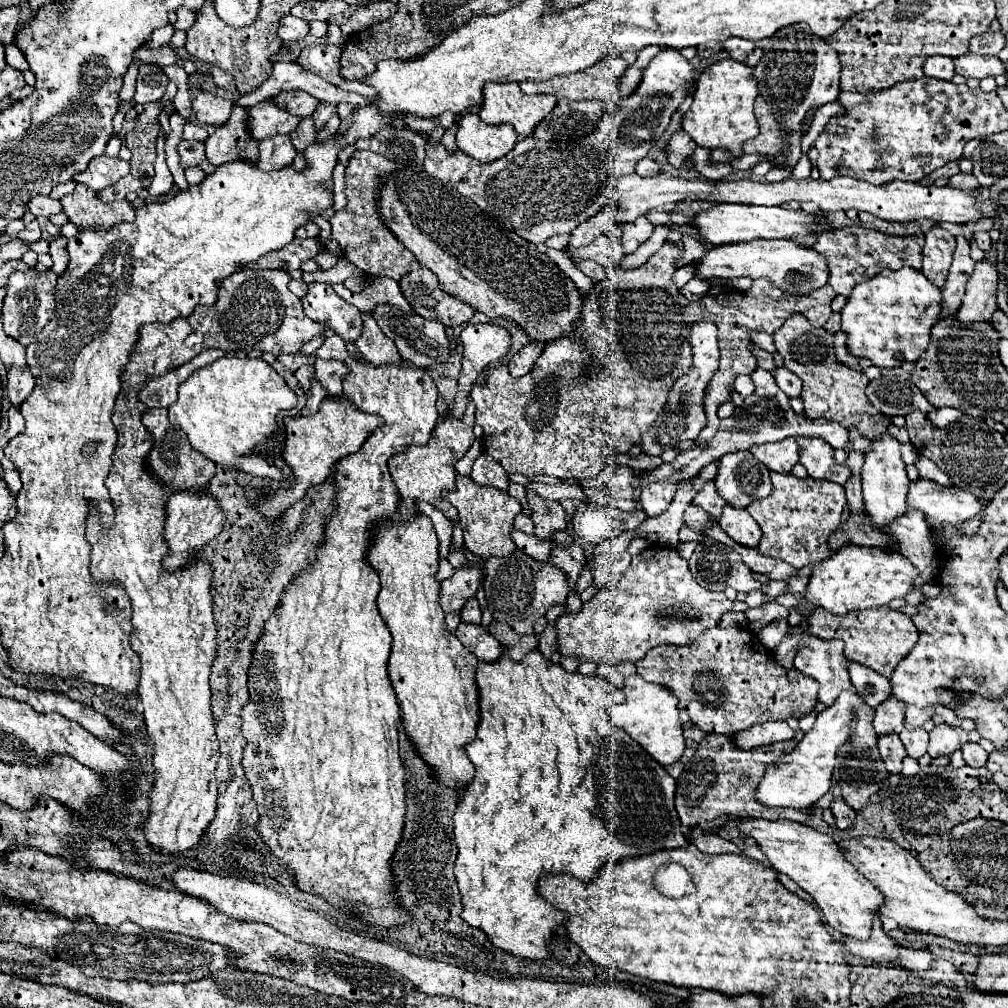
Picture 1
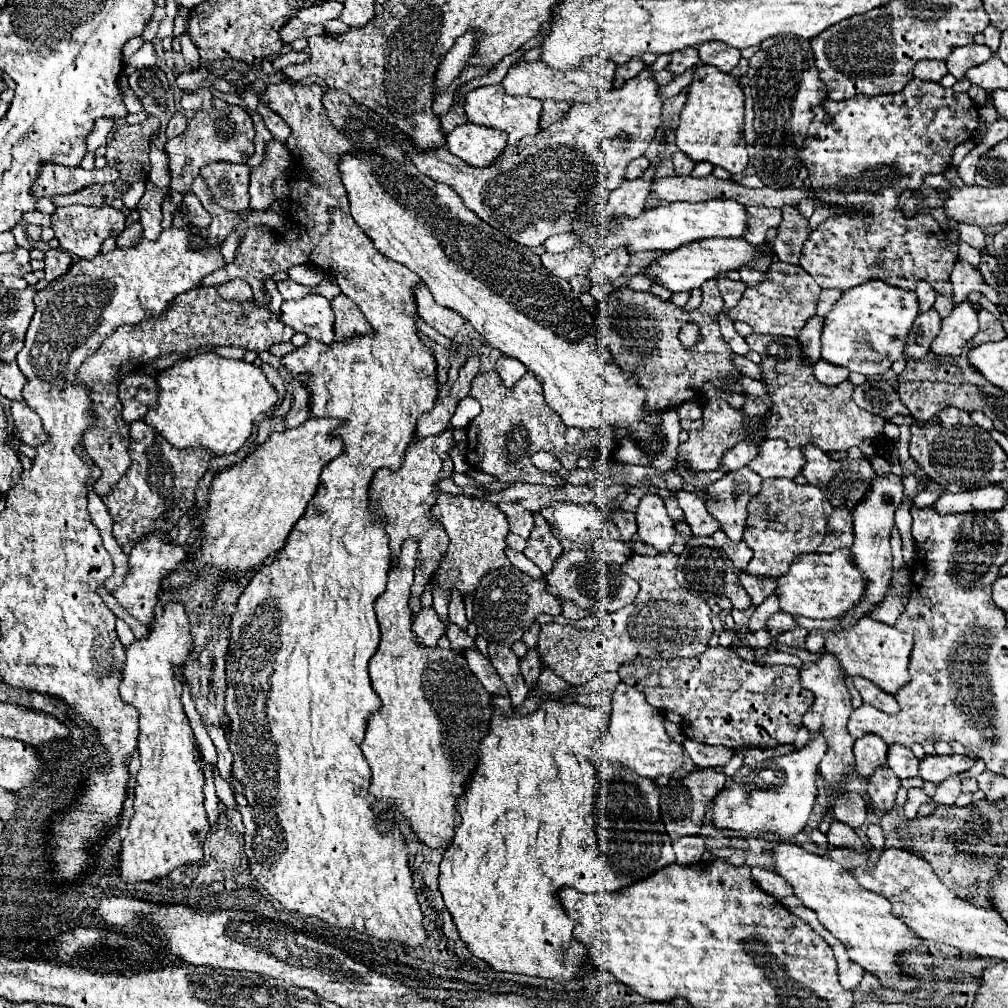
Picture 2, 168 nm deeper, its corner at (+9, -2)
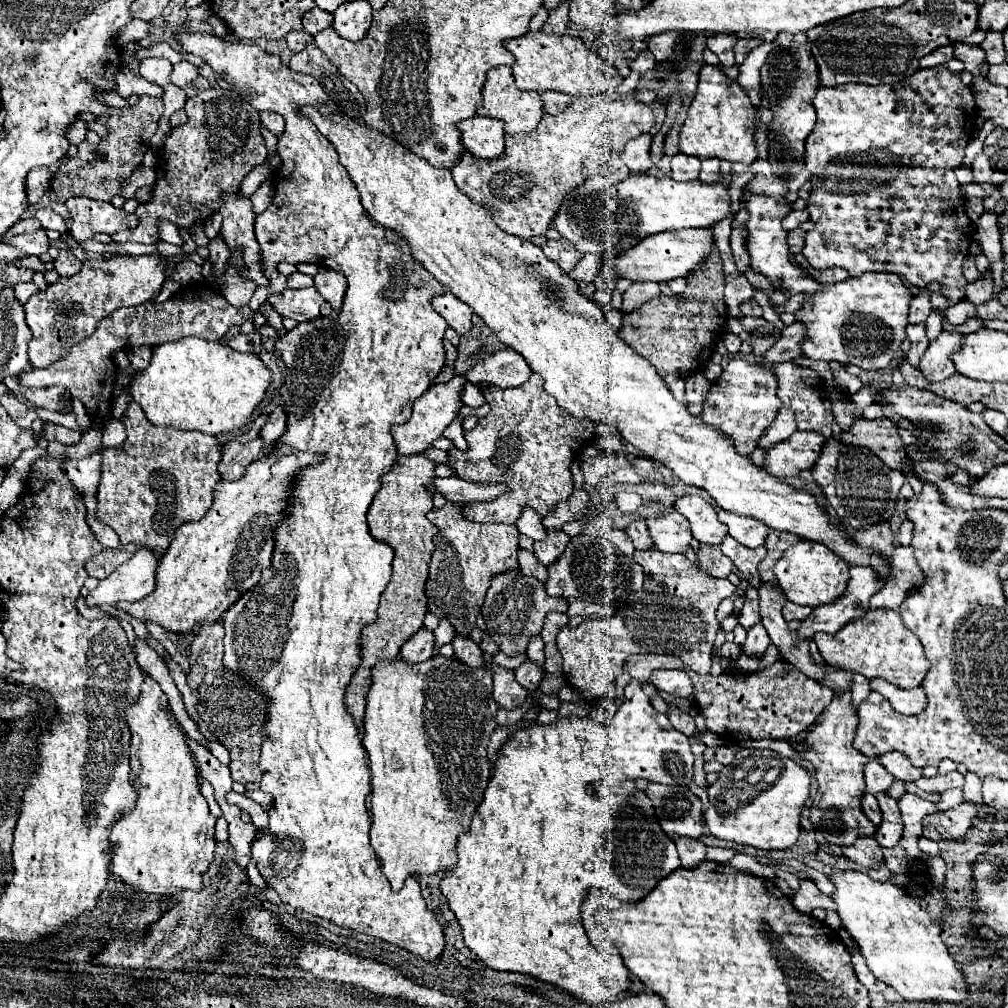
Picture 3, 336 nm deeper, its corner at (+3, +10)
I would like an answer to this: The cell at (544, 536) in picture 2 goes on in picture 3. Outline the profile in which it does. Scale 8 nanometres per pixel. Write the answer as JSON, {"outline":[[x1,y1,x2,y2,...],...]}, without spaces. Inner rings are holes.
{"outline":[[558,530,558,532,548,532,546,540,542,542,534,542,534,554,540,560,540,564,550,566,552,562,556,562,562,556,568,540,570,538,562,530]]}

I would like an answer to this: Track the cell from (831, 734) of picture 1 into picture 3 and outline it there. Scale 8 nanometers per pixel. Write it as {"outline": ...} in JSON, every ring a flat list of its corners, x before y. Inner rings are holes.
{"outline":[[740,750,732,764,720,772,720,778,708,786,710,806,704,812,704,824,718,840,730,840,740,846,754,846,758,850,786,850,796,844,800,834,800,812,804,800,810,796,810,772,800,768,790,758,780,758,774,750]]}

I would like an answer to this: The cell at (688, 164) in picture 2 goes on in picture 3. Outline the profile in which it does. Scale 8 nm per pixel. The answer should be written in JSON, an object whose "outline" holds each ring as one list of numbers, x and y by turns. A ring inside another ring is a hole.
{"outline":[[676,154,672,158,672,178,674,180,694,180,700,172,700,160,696,156]]}

